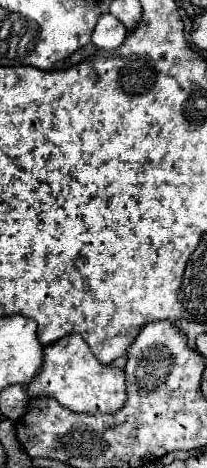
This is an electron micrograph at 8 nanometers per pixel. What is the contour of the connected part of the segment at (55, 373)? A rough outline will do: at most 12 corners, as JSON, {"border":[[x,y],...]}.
{"border":[[79,334],[45,346],[29,396],[115,414],[125,372],[101,364]]}

